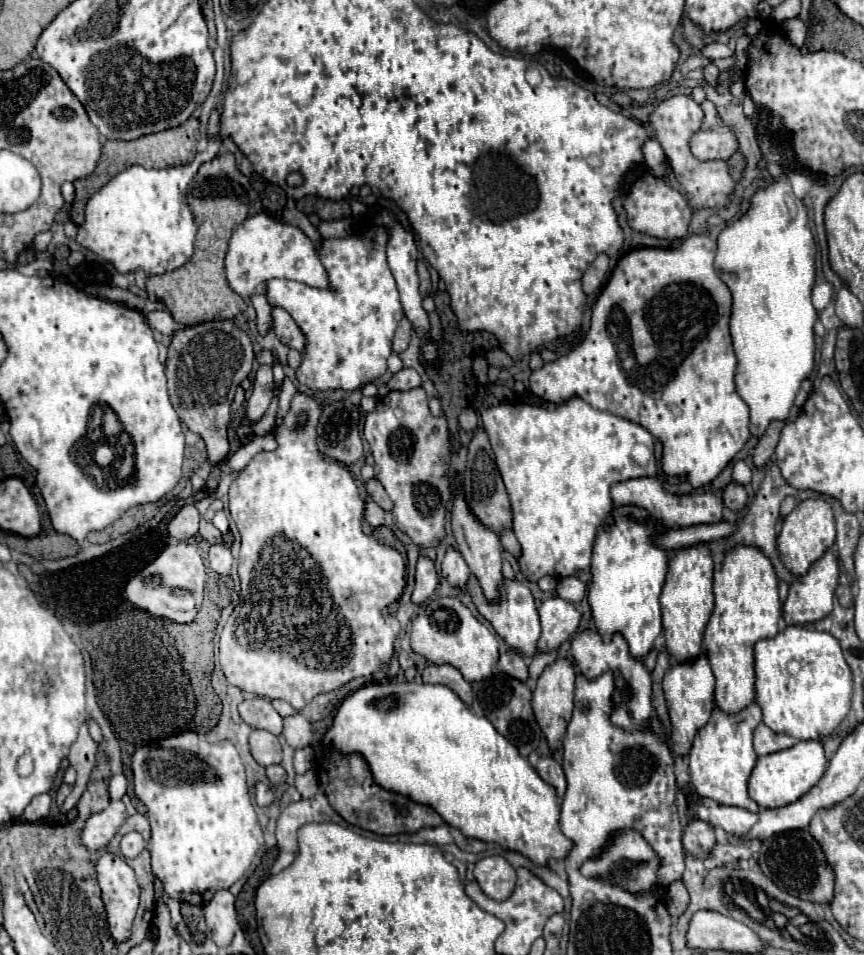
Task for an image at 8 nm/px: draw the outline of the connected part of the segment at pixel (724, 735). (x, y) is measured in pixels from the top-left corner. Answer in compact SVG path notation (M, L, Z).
M758 702L746 706L746 718L728 714L718 706L712 708L710 722L702 726L690 750L690 776L696 792L702 798L712 798L722 806L736 806L748 812L758 812L758 804L748 798L746 782L758 760L752 748L752 730L762 722L762 708Z

